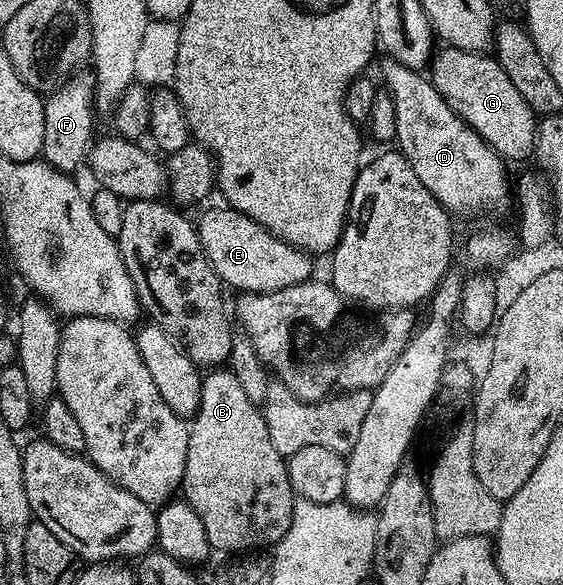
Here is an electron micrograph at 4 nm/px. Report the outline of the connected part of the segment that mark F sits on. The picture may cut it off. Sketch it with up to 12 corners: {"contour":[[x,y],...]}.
{"contour":[[94,77],[45,97],[41,159],[77,173],[95,139]]}

